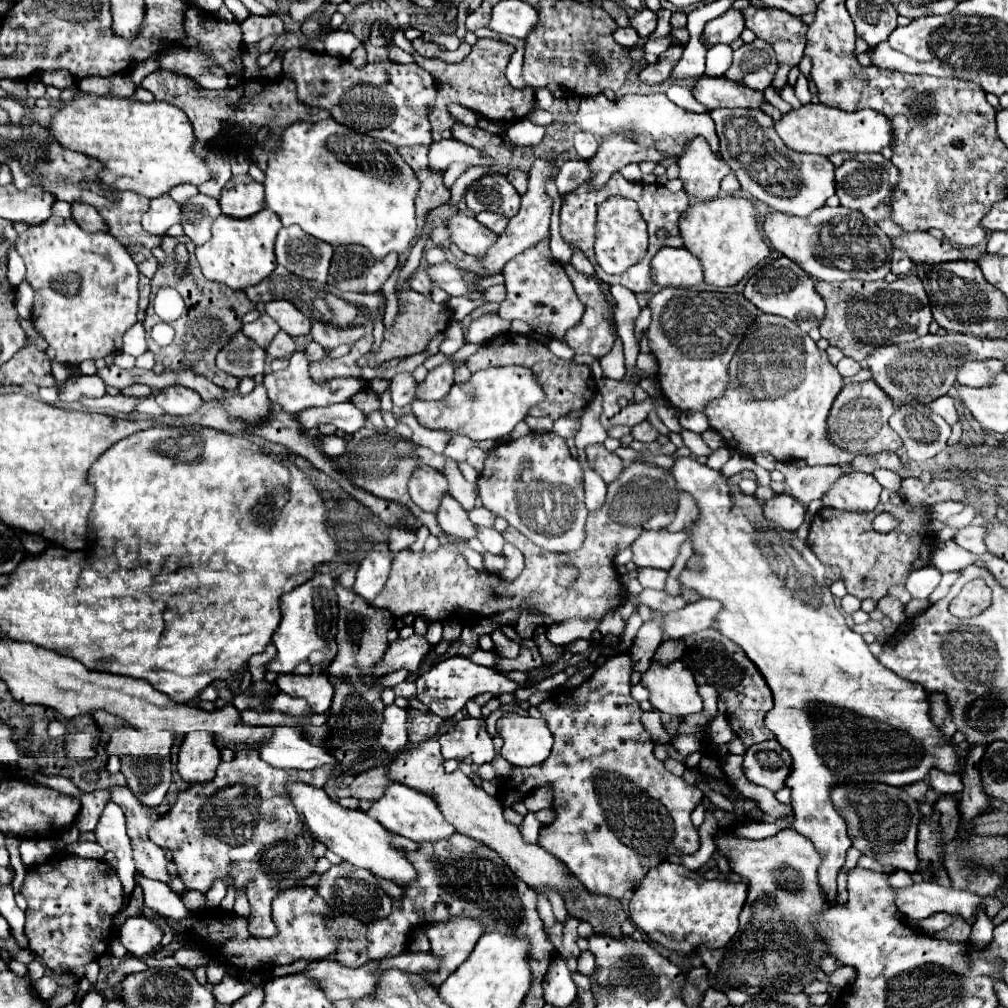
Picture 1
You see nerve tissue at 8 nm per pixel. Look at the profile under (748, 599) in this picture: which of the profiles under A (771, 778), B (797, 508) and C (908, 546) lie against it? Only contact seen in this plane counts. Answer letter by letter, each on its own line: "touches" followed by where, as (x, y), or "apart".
A: touches (790, 757)
B: touches (774, 526)
C: touches (815, 553)

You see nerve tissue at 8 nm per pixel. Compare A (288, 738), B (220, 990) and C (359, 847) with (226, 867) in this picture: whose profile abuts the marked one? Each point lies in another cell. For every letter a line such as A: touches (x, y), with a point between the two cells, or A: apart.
A: touches (291, 768)
B: apart
C: touches (294, 804)

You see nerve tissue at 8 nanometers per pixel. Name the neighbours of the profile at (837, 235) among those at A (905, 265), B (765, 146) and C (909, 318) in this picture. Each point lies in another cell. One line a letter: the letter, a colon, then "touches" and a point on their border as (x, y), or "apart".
A: touches (891, 260)
B: touches (798, 215)
C: touches (849, 279)

